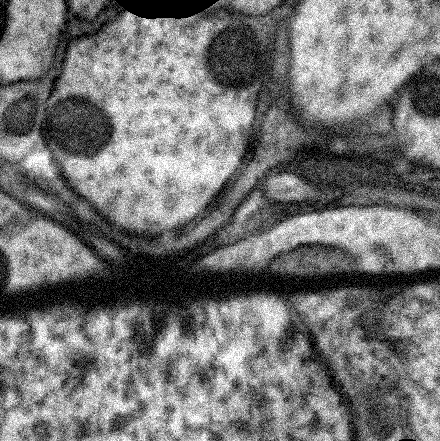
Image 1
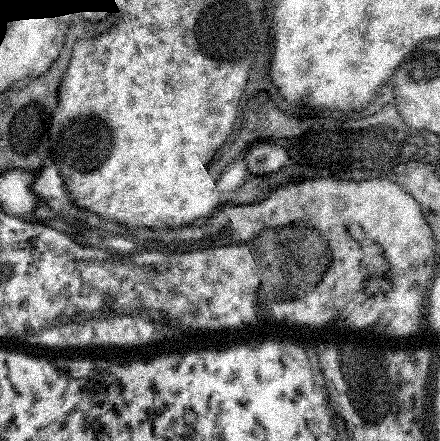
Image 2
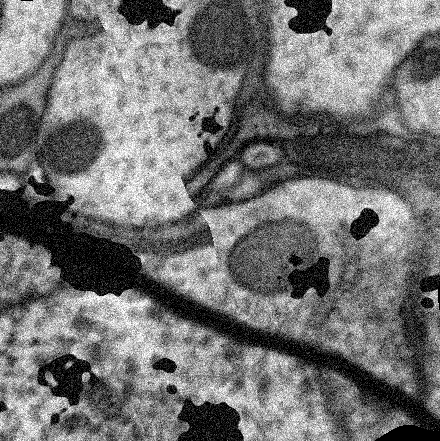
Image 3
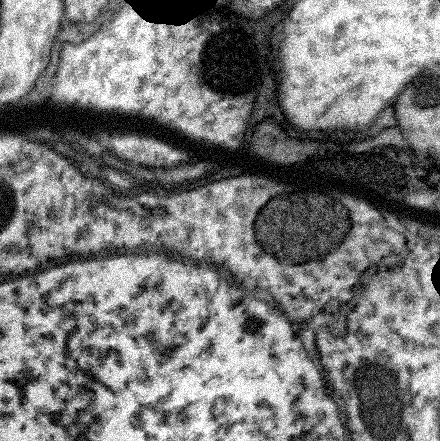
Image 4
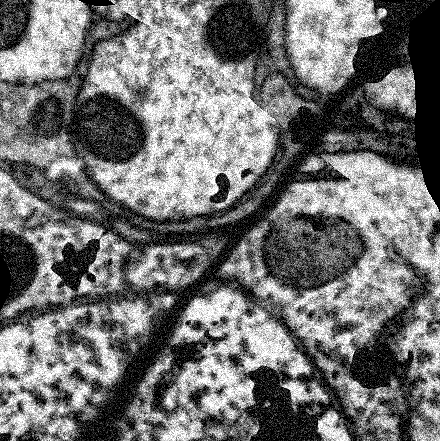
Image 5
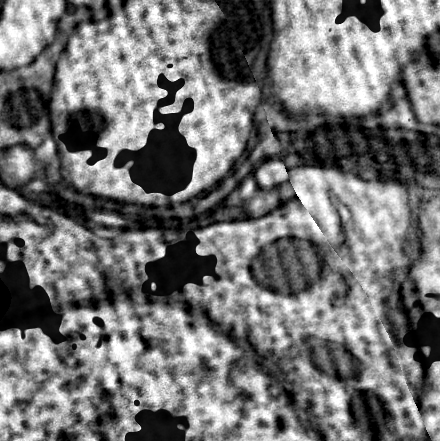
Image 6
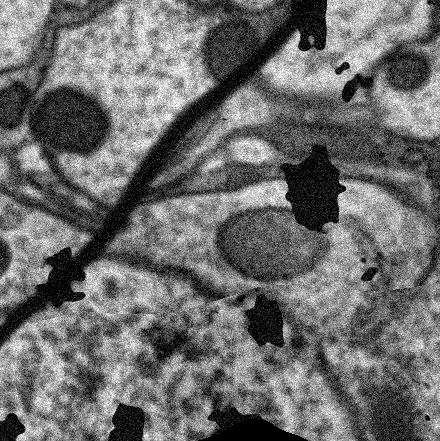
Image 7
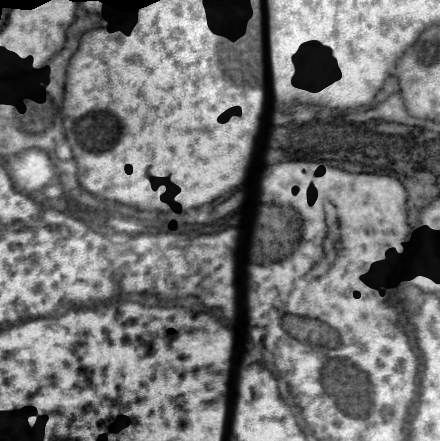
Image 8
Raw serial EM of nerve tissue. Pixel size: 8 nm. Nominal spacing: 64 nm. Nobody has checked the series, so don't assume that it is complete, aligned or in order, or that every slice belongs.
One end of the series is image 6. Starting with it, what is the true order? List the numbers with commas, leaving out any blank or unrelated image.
6, 8, 3, 2, 4, 7, 1, 5

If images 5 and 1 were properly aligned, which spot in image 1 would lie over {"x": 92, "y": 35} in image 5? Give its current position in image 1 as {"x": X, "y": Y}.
{"x": 67, "y": 36}

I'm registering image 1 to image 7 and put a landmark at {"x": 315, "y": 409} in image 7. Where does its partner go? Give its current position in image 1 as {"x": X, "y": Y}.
{"x": 306, "y": 402}

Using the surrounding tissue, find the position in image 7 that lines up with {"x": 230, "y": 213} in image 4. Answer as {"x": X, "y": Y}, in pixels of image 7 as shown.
{"x": 192, "y": 226}

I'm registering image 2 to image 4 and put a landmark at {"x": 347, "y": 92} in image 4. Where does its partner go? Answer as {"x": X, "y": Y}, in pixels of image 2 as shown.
{"x": 342, "y": 64}

